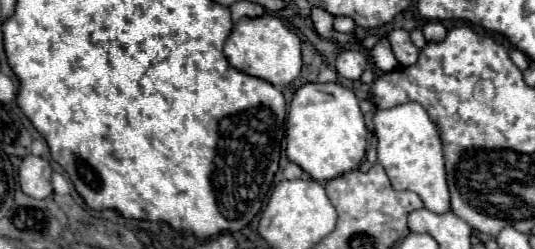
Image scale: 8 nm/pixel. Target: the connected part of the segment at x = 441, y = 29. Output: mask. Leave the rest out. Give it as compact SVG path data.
M427 22L423 26L423 36L427 42L441 42L445 38L445 34L447 34L447 30L441 22Z

